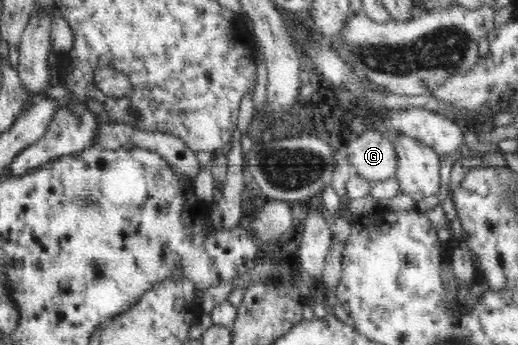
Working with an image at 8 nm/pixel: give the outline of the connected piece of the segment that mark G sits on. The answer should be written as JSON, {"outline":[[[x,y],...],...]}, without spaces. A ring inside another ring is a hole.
{"outline":[[[367,130],[357,139],[349,140],[348,161],[356,169],[357,174],[370,181],[382,181],[396,174],[397,157],[391,141],[378,130]]]}

